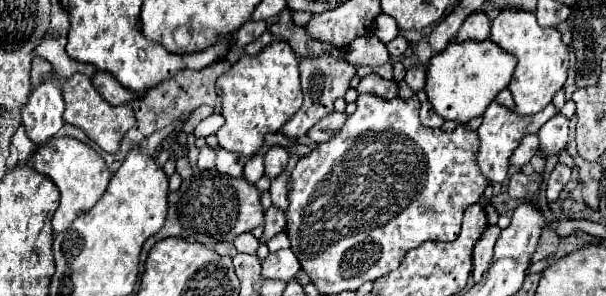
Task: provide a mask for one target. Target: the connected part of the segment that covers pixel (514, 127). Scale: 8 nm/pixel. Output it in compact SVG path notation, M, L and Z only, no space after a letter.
M492 101L484 113L484 121L478 127L478 135L480 135L480 153L478 153L478 165L480 171L488 177L488 181L496 181L502 183L508 175L508 167L510 167L510 157L514 153L514 149L518 147L520 139L522 139L522 127L526 129L526 133L538 133L538 129L556 115L556 107L550 103L544 111L536 113L536 115L528 115L528 119L520 119L520 115L514 115L514 111L502 107L500 103Z

